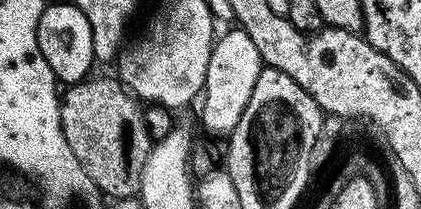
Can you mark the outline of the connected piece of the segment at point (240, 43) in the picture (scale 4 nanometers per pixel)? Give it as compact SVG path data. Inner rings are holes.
M241 28L231 29L222 36L220 34L214 42L201 99L201 102L203 101L201 119L204 125L209 130L223 135L230 134L238 124L239 117L242 116L243 109L246 108L247 101L254 92L259 73L263 70L259 51L251 37L248 37Z

